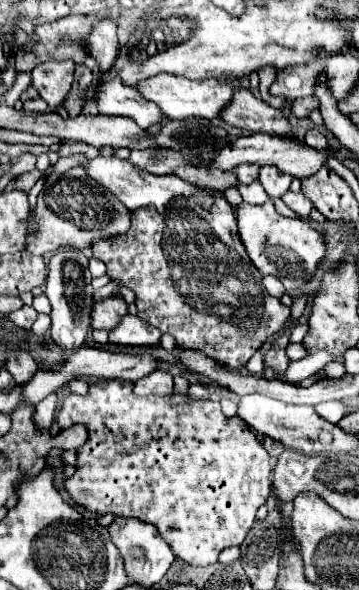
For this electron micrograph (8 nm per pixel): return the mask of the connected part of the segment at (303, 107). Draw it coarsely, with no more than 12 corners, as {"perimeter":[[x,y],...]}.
{"perimeter":[[308,96],[296,100],[290,112],[306,118],[320,108],[318,98]]}

